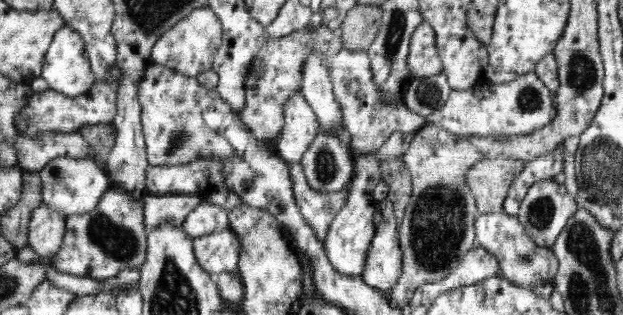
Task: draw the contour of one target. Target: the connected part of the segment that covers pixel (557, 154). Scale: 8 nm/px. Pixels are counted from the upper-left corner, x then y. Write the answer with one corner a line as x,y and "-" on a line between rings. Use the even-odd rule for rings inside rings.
562,142
549,155
540,155
536,159
525,162
523,171
510,185
504,200
503,211
506,214
509,216
518,215
522,200
535,182
554,179
557,174
563,172
562,152
564,152
564,148
564,142

